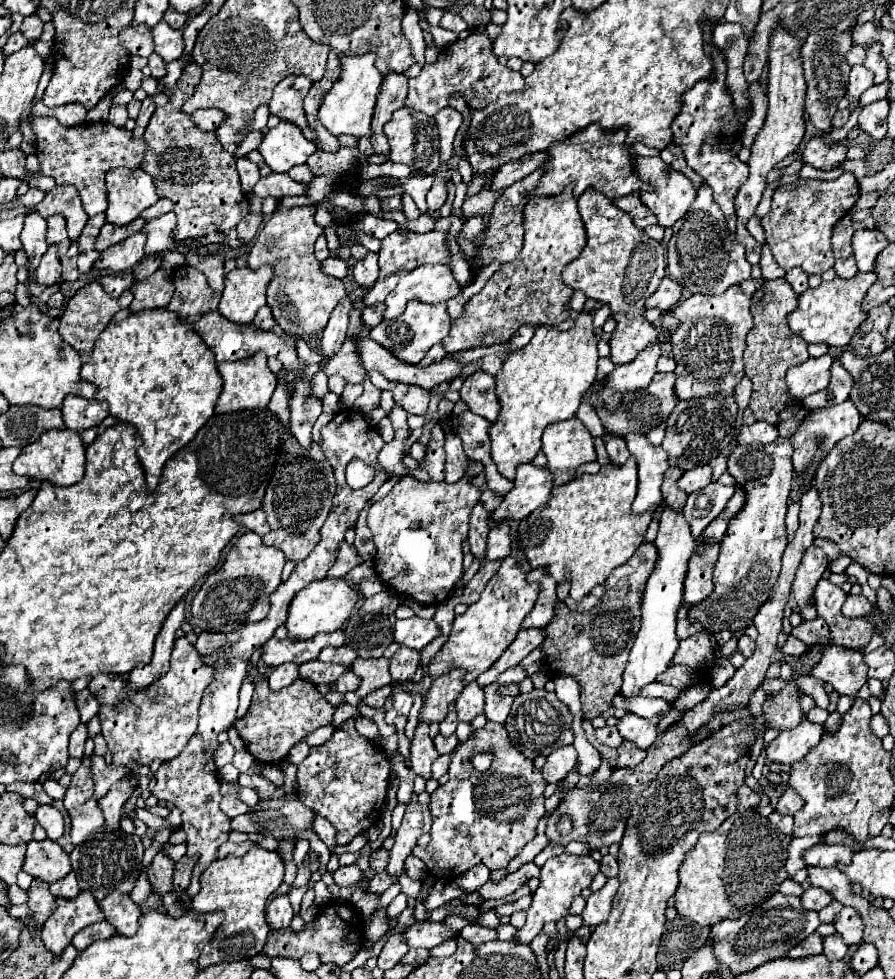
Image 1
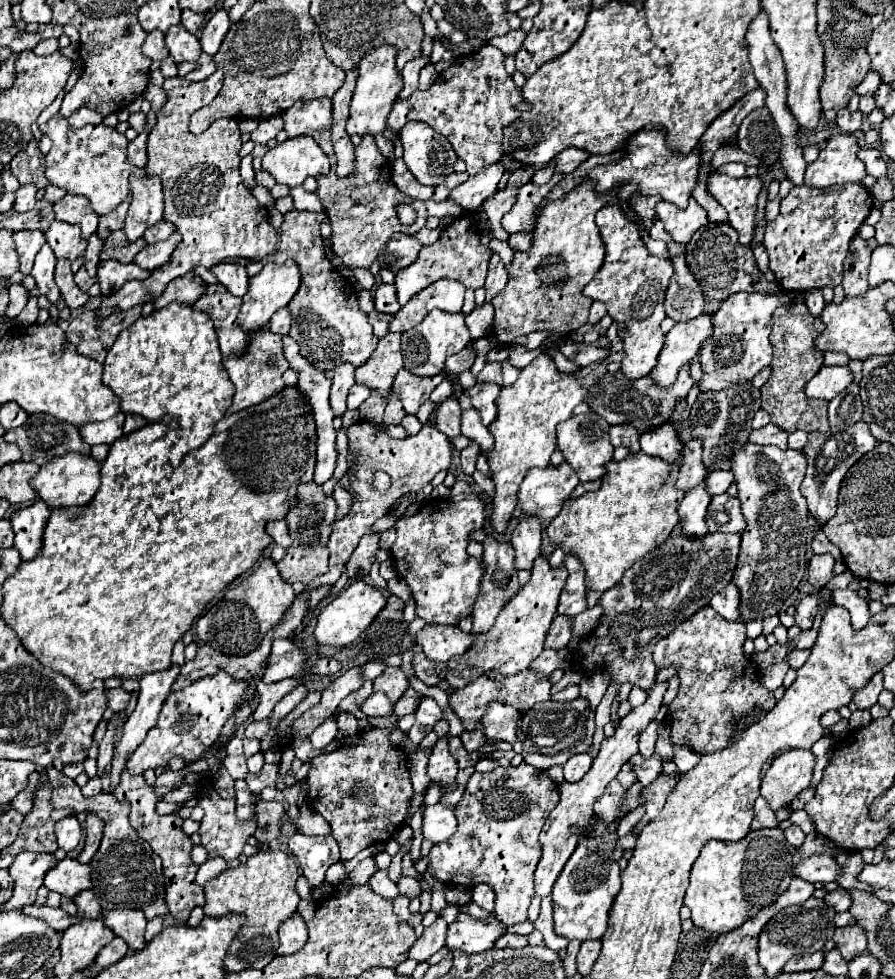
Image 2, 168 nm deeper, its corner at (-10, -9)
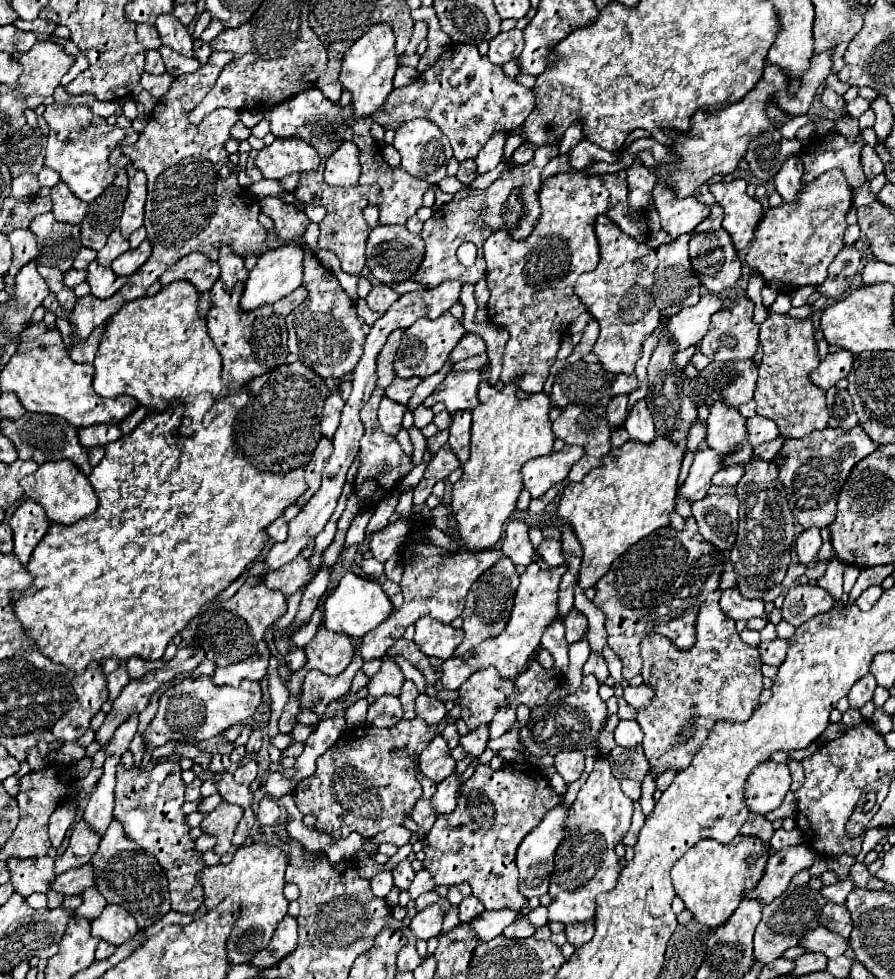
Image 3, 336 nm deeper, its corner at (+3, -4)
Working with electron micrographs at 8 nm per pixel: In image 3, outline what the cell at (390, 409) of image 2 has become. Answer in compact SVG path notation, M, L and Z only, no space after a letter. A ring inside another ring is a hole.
M383 398L381 406L379 406L379 424L381 424L381 428L387 434L393 434L393 436L399 434L405 412L407 412L407 406L397 404L397 402L389 400L389 398Z

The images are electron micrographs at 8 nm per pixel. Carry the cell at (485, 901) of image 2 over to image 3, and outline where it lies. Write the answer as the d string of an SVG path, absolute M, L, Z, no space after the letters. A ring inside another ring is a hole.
M467 896L463 902L461 902L461 906L459 906L459 918L461 918L461 922L469 922L469 920L473 920L473 916L477 916L479 912L485 912L485 906L475 898L475 896Z

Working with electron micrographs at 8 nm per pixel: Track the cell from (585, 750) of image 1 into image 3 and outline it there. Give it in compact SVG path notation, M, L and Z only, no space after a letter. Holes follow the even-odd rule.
M597 758L593 772L581 786L575 804L571 806L565 822L567 834L555 852L555 870L551 876L549 894L553 902L549 906L551 922L587 922L595 916L597 894L611 890L621 874L621 864L615 854L615 846L623 840L631 826L633 802L621 792L619 780L613 776L609 760Z

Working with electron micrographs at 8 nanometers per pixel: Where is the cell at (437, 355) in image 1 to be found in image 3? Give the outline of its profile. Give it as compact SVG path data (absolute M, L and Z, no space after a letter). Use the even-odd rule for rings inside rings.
M467 334L451 352L451 360L459 362L459 360L467 360L471 356L483 354L485 352L485 340L479 334Z

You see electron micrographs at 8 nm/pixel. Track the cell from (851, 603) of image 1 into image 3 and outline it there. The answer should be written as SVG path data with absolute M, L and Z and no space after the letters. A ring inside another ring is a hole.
M801 584L801 586L789 588L781 612L783 612L783 620L787 620L797 628L809 618L823 614L833 606L835 606L835 600L823 588Z

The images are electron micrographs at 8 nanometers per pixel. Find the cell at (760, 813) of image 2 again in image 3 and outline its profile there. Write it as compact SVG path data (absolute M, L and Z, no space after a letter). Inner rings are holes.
M749 814L747 822L741 826L741 834L745 834L745 836L757 836L765 844L767 850L769 850L769 840L771 840L773 832L775 830L773 830L771 822L767 818L759 816L759 814Z

